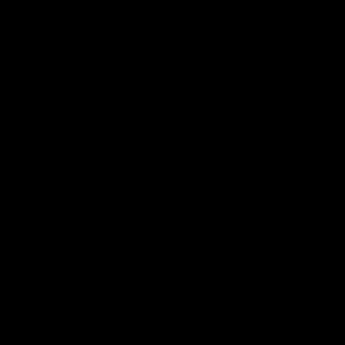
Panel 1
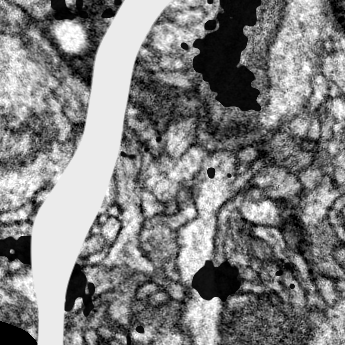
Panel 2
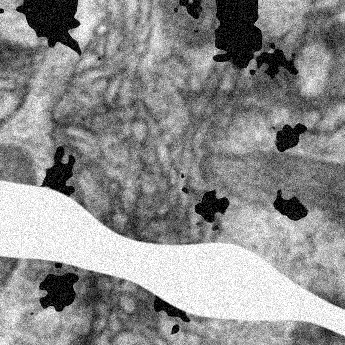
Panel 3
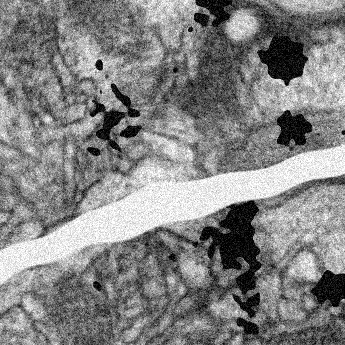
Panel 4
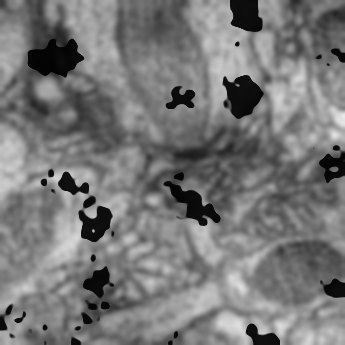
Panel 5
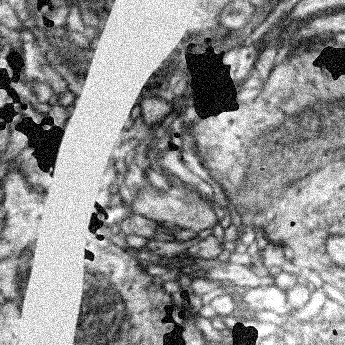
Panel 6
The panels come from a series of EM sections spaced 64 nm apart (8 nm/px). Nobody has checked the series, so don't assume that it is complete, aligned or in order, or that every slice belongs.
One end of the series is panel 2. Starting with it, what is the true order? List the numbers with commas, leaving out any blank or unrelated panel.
2, 4, 5, 3, 6

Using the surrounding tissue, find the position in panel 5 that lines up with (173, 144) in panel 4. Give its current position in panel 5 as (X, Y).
(156, 161)

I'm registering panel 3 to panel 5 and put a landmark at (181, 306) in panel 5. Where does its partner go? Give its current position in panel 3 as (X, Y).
(46, 88)

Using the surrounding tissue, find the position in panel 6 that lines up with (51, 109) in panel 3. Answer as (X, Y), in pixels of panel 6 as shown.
(31, 183)

